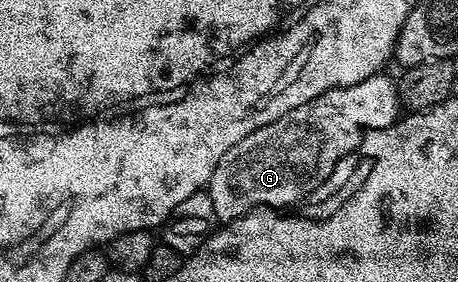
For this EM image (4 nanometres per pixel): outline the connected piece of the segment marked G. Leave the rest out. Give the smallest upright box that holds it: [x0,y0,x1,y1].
[207,72,402,222]

